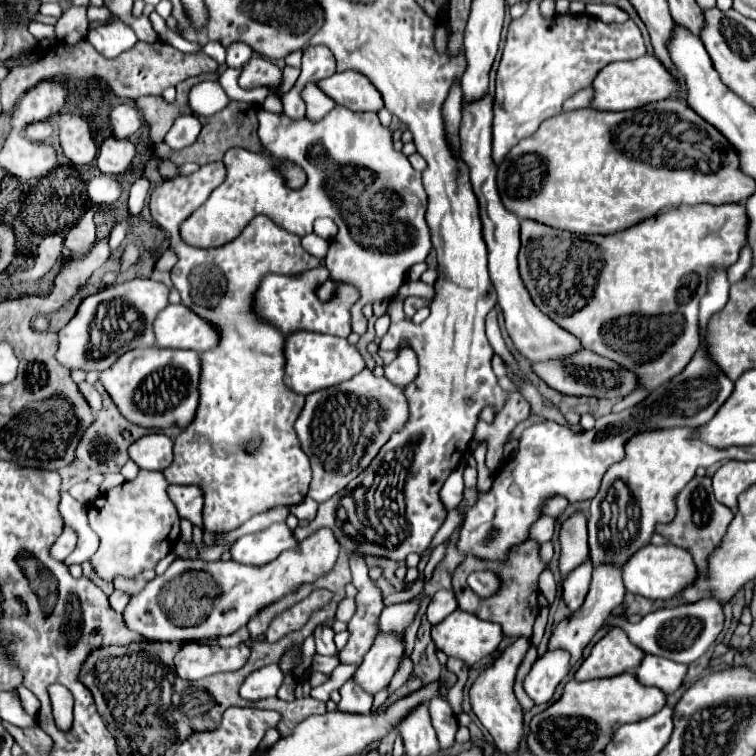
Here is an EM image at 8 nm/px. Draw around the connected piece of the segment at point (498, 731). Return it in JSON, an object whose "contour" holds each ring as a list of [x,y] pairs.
{"contour":[[[516,639],[516,643],[512,643],[502,653],[502,657],[496,659],[494,665],[490,665],[488,669],[484,669],[480,673],[480,677],[474,681],[474,685],[470,689],[470,703],[472,703],[476,717],[490,731],[490,735],[496,741],[496,747],[506,755],[518,751],[520,743],[526,739],[524,711],[522,711],[522,707],[514,695],[514,677],[516,677],[516,669],[520,665],[528,645],[530,645],[530,639]]]}

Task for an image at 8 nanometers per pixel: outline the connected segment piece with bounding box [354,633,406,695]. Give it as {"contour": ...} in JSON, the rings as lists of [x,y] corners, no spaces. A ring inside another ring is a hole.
{"contour":[[[396,633],[378,635],[372,649],[364,657],[364,663],[356,669],[354,679],[366,691],[372,691],[372,695],[378,693],[390,683],[404,653],[406,641],[402,637],[396,637]]]}

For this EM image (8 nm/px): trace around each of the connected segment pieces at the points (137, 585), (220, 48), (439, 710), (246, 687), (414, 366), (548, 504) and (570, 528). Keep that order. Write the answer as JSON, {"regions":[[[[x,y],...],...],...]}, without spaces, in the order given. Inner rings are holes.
{"regions":[[[[144,571],[144,573],[142,573],[140,577],[136,577],[136,579],[122,579],[122,577],[118,577],[118,579],[114,579],[114,587],[120,589],[120,591],[124,591],[124,593],[128,593],[128,595],[136,595],[136,593],[140,593],[140,591],[144,589],[144,585],[146,585],[152,577],[156,577],[154,571]]],[[[210,41],[202,51],[206,55],[210,55],[212,59],[216,59],[220,65],[226,61],[226,47],[222,43],[218,43],[218,41]]],[[[432,699],[430,701],[430,717],[432,717],[432,725],[436,729],[436,735],[440,739],[440,747],[444,751],[448,751],[454,743],[456,743],[456,731],[458,731],[458,719],[454,715],[454,711],[450,709],[446,699]]],[[[278,665],[262,667],[262,669],[254,671],[252,675],[248,675],[244,685],[240,687],[240,695],[248,701],[276,697],[276,691],[282,685],[282,679],[284,679],[284,675],[282,675]]],[[[402,349],[398,357],[384,367],[386,377],[396,385],[408,385],[418,375],[418,357],[412,349]]],[[[552,495],[544,501],[542,505],[542,515],[550,515],[550,517],[558,517],[568,505],[568,499],[562,495]]],[[[582,511],[570,515],[560,527],[560,575],[572,573],[588,559],[588,533],[586,517]]]]}

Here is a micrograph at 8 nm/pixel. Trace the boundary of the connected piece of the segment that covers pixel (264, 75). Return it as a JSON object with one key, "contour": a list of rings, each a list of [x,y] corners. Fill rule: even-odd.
{"contour":[[[258,55],[246,63],[246,69],[238,77],[238,85],[242,89],[252,89],[260,85],[278,85],[280,77],[282,77],[282,71],[270,59],[264,59]]]}

